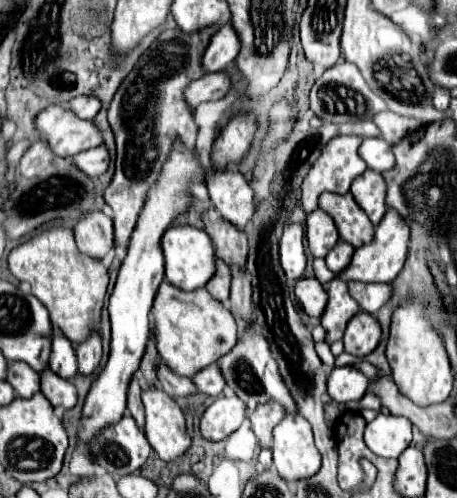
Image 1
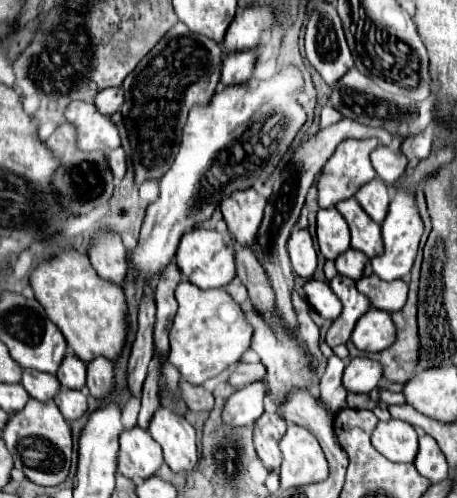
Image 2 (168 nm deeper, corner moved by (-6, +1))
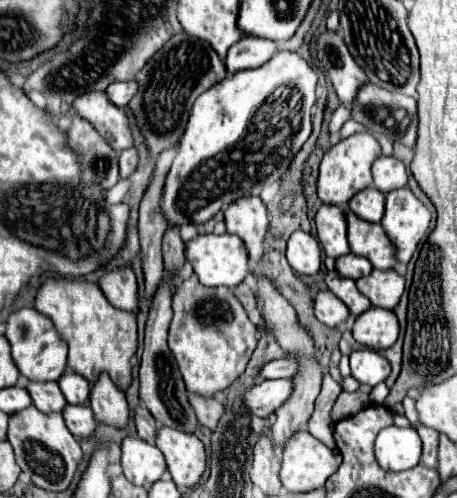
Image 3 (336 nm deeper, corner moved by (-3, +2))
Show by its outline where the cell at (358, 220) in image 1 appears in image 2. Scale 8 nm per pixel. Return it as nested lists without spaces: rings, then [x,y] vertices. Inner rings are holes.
[[[355,197],[341,201],[335,205],[337,211],[345,217],[351,229],[351,247],[363,251],[367,257],[375,257],[375,253],[383,253],[381,227],[361,209]]]

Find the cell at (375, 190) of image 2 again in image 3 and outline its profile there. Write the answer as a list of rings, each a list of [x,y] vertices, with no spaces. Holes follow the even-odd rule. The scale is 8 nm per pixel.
[[[370,186],[352,198],[348,202],[348,208],[366,222],[380,222],[384,214],[384,194]]]

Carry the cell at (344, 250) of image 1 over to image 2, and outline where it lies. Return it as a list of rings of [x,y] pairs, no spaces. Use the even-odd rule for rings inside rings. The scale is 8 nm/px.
[[[347,249],[345,253],[341,253],[337,259],[335,259],[335,265],[337,265],[337,271],[345,277],[351,277],[351,279],[359,279],[363,275],[371,275],[371,267],[369,267],[369,257],[357,249]]]

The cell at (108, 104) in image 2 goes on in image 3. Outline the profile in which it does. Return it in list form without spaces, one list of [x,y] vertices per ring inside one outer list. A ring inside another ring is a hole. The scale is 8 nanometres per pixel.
[[[112,82],[112,84],[106,88],[106,92],[108,92],[110,100],[112,100],[116,106],[124,108],[124,106],[136,96],[138,84],[136,84],[136,82]]]

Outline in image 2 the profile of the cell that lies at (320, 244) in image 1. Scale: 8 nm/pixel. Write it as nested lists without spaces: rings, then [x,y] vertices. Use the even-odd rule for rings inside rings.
[[[335,207],[319,209],[317,213],[317,243],[325,259],[335,259],[349,249],[349,227]]]

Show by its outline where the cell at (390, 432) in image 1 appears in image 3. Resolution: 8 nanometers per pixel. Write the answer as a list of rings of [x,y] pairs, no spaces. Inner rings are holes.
[[[388,426],[380,430],[374,444],[374,456],[384,470],[402,472],[414,468],[420,462],[422,442],[418,432],[410,428]]]

